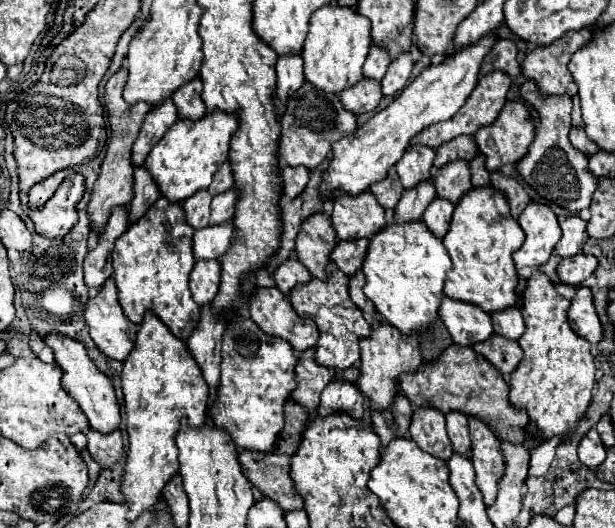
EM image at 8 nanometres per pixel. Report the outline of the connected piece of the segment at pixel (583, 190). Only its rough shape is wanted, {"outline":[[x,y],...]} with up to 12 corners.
{"outline":[[520,94],[540,126],[518,172],[548,202],[580,212],[598,178],[568,140],[572,98]]}

